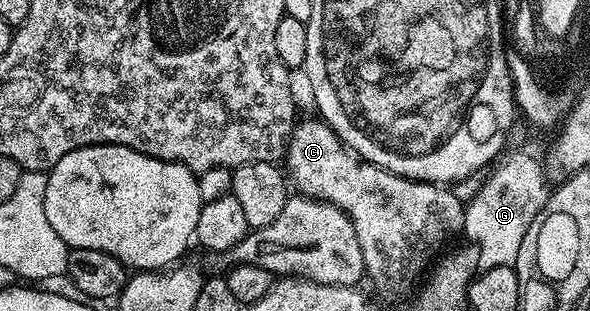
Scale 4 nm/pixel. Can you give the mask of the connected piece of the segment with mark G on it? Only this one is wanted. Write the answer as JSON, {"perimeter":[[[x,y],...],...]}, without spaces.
{"perimeter":[[[508,151],[493,167],[493,172],[487,174],[484,182],[474,198],[466,203],[464,228],[462,233],[476,248],[478,267],[485,269],[495,266],[513,266],[518,258],[519,247],[523,242],[527,229],[542,211],[551,193],[547,188],[547,178],[544,165],[525,152]]]}

